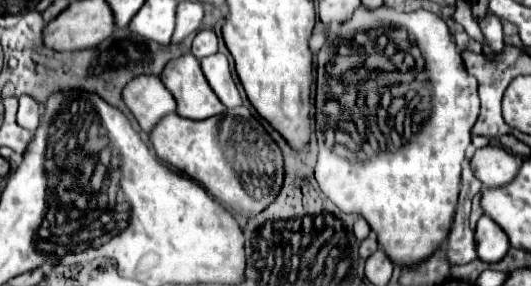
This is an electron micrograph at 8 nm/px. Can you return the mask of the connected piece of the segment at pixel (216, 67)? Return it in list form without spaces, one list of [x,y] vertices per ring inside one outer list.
[[[215,53],[215,55],[209,55],[209,57],[201,59],[199,63],[201,63],[201,69],[203,69],[211,89],[221,99],[221,103],[227,109],[239,107],[241,105],[241,95],[239,95],[239,91],[235,87],[235,81],[231,77],[227,57],[223,53]]]

